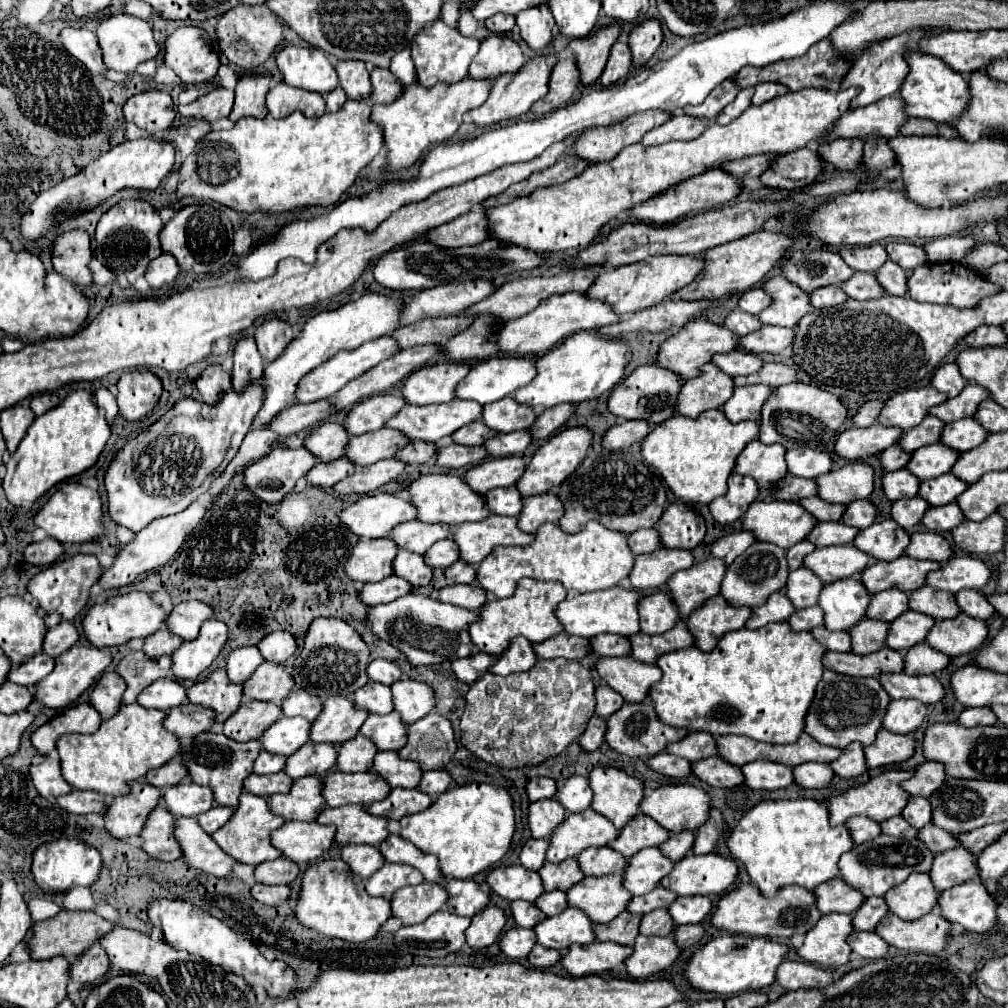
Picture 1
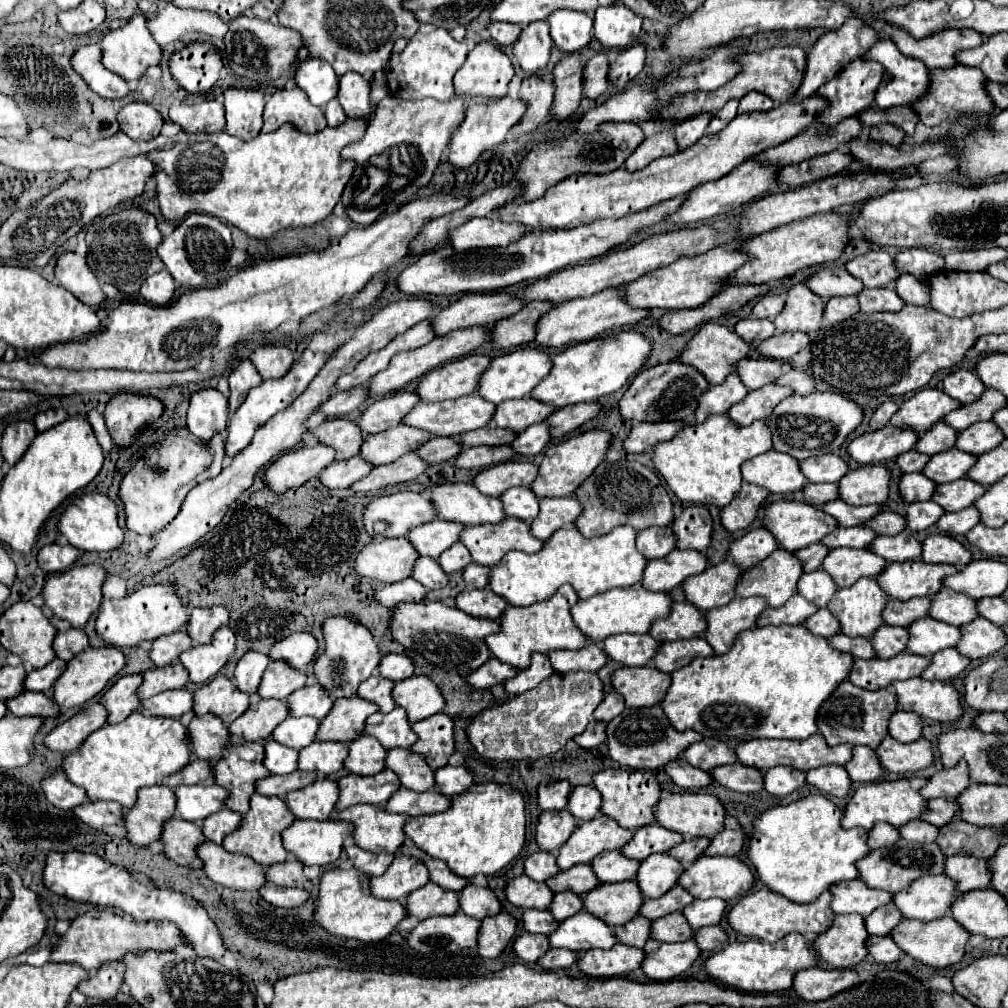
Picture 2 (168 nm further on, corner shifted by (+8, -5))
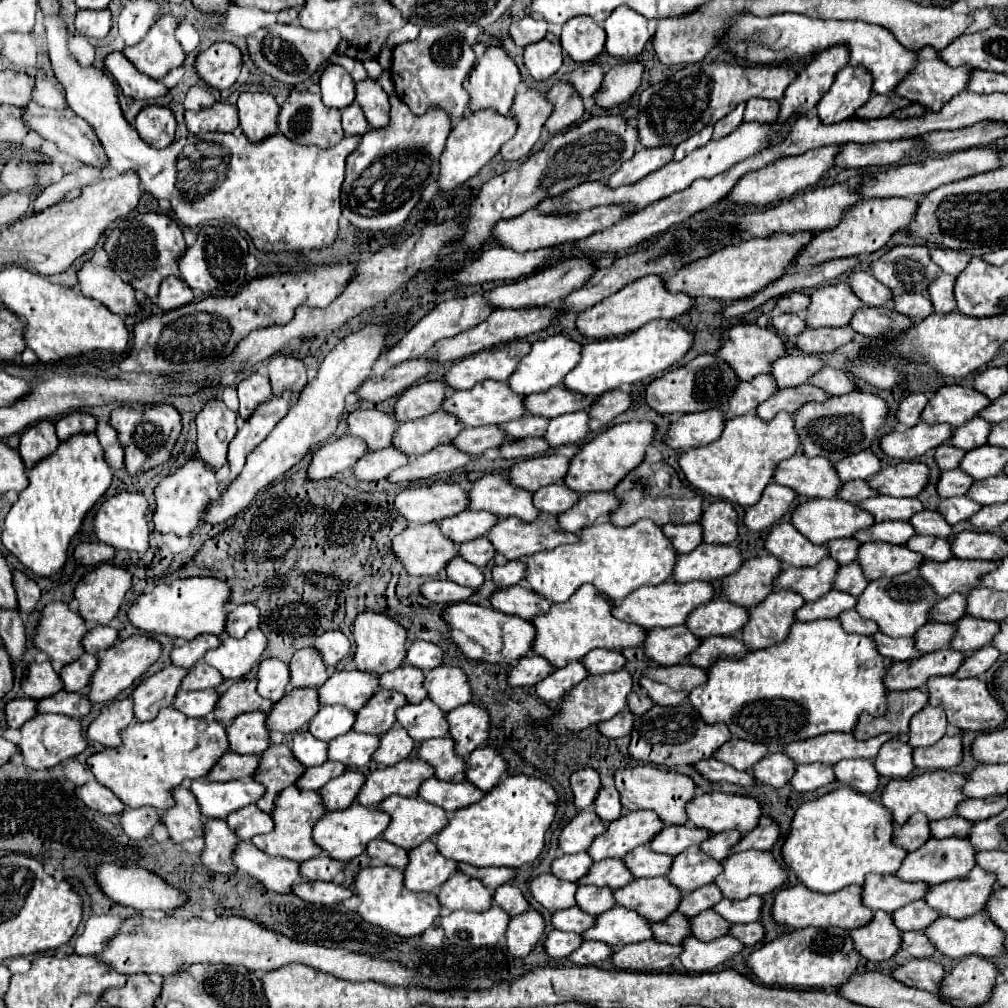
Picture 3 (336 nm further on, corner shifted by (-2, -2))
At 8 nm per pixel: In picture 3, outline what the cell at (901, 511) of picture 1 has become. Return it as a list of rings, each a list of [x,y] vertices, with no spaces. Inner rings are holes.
[[[956,496],[956,498],[948,498],[948,500],[940,502],[938,512],[948,520],[948,524],[958,524],[962,520],[968,520],[980,508],[982,508],[980,504],[966,500],[966,496]]]

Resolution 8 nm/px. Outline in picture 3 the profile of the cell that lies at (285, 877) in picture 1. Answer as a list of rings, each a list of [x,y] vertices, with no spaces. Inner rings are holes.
[[[318,854],[300,864],[300,876],[306,880],[324,880],[330,882],[344,868],[342,862],[332,860],[328,854]]]

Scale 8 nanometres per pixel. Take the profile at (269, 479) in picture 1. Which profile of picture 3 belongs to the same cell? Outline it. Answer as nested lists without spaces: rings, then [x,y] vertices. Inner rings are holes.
[[[342,436],[334,442],[324,442],[314,454],[306,468],[306,474],[310,480],[322,480],[330,478],[342,470],[352,468],[356,460],[366,454],[364,440],[356,436]]]

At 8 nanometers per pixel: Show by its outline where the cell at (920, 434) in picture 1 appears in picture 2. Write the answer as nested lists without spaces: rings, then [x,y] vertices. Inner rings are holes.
[[[940,421],[930,431],[920,435],[920,441],[916,443],[916,449],[920,453],[926,453],[926,455],[936,455],[936,453],[952,449],[954,443],[956,443],[956,437],[958,437],[958,431],[954,431],[948,423]]]

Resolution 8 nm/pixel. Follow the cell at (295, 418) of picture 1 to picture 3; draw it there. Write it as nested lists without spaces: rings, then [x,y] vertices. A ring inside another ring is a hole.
[[[416,358],[416,360],[408,360],[404,364],[396,364],[396,366],[388,368],[382,376],[368,378],[360,386],[358,398],[378,404],[392,396],[398,396],[406,388],[410,388],[416,380],[424,378],[432,366],[434,364],[428,364],[428,358]]]

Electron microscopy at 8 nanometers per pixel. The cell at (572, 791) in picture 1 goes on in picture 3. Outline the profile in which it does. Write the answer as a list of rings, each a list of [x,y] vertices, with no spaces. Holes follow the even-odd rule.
[[[602,786],[596,800],[594,800],[594,808],[596,808],[596,814],[600,816],[600,820],[604,824],[610,824],[612,820],[616,820],[622,814],[622,804],[620,804],[618,790]]]

